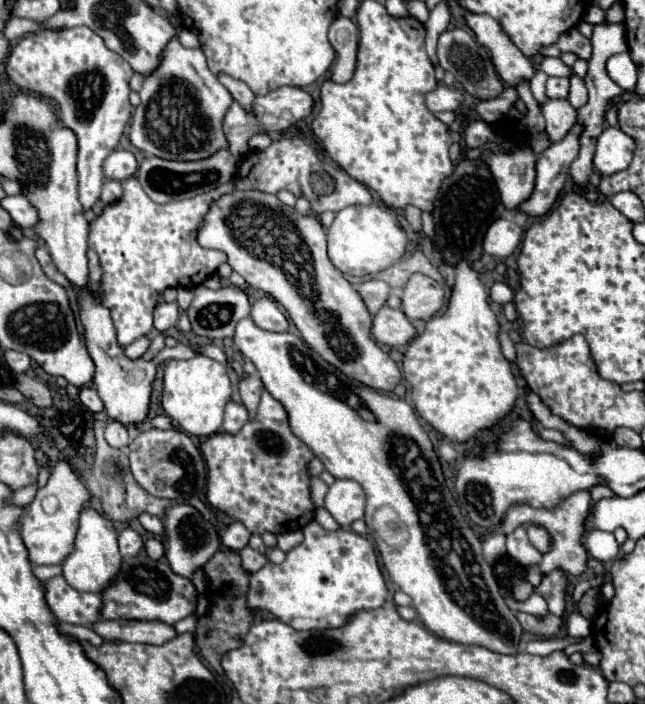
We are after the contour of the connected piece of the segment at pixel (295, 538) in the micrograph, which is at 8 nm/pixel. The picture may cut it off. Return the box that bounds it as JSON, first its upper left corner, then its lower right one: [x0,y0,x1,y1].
[278,530,304,552]

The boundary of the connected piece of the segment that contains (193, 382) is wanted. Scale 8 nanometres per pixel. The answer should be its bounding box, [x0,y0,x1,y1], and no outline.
[164,356,232,438]

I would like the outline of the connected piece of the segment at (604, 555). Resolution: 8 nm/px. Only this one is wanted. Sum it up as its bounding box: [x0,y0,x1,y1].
[584,530,620,562]

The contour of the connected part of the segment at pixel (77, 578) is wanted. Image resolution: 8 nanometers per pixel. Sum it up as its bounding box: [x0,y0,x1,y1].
[64,508,122,592]

